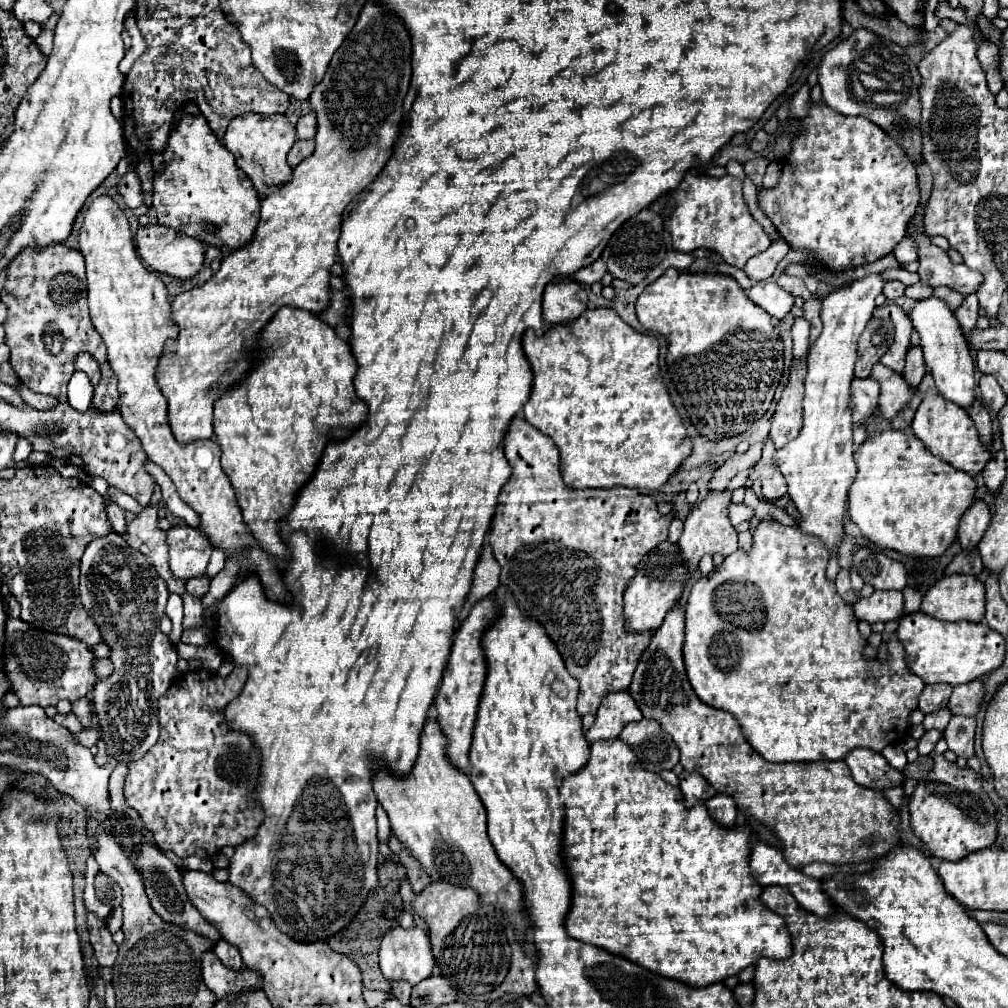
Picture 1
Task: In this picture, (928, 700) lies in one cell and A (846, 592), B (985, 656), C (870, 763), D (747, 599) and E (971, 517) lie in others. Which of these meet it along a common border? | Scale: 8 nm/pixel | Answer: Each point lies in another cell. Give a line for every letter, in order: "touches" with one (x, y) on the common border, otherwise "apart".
A: apart
B: touches (940, 682)
C: apart
D: touches (920, 695)
E: apart

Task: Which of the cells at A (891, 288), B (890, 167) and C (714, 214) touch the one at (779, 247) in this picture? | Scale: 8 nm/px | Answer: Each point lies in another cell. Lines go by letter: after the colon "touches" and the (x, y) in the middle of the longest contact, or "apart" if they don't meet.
A: apart
B: touches (785, 241)
C: touches (756, 254)

